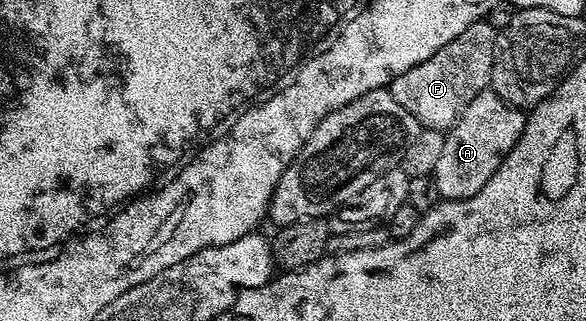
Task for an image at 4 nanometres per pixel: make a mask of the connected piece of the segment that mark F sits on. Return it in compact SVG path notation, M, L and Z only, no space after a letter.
M486 19L473 22L469 30L457 34L453 42L441 46L433 58L417 62L413 70L405 70L389 85L393 98L400 106L405 106L413 118L417 118L420 129L432 128L438 132L449 130L465 106L477 98L477 94L488 91L493 70L493 50L496 29Z

